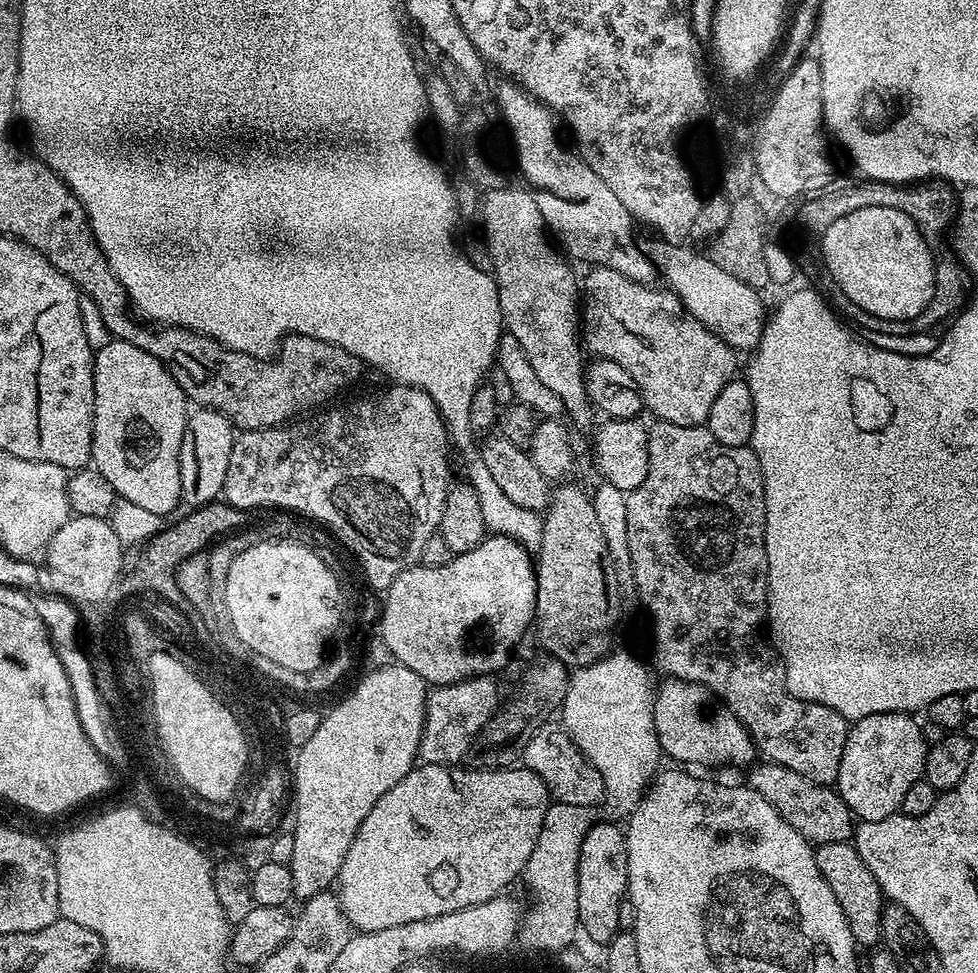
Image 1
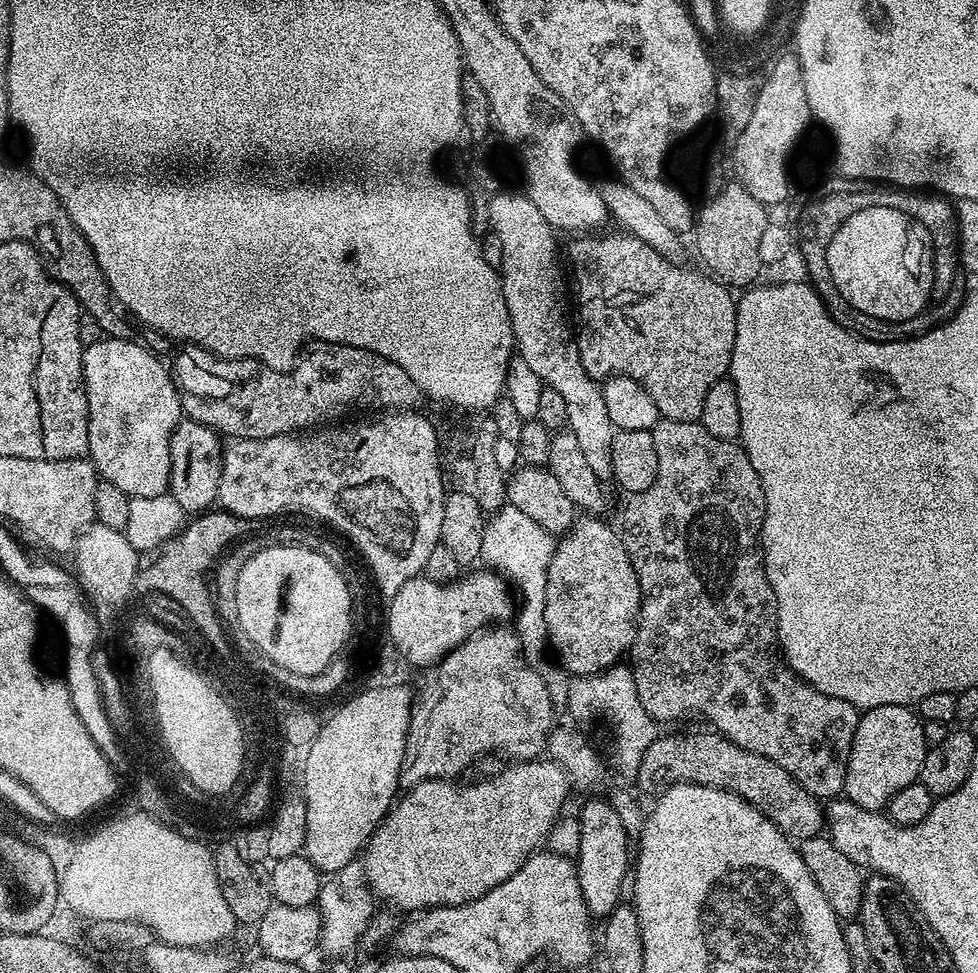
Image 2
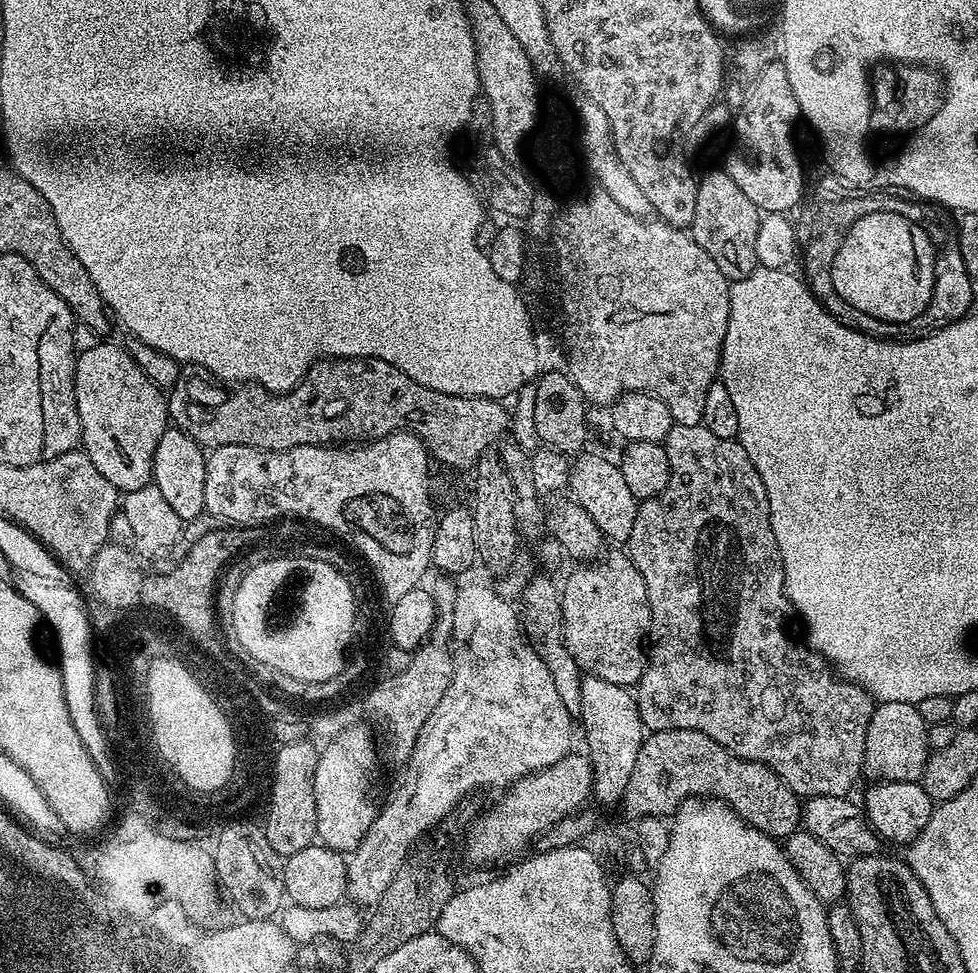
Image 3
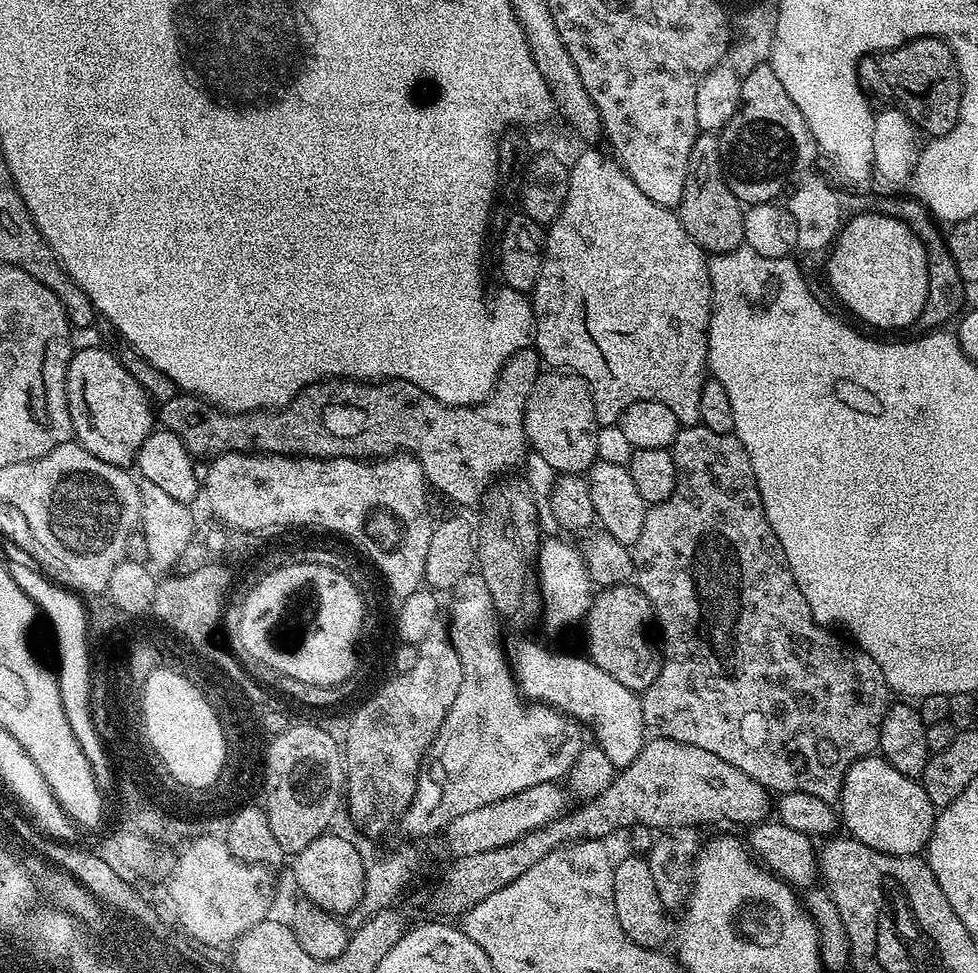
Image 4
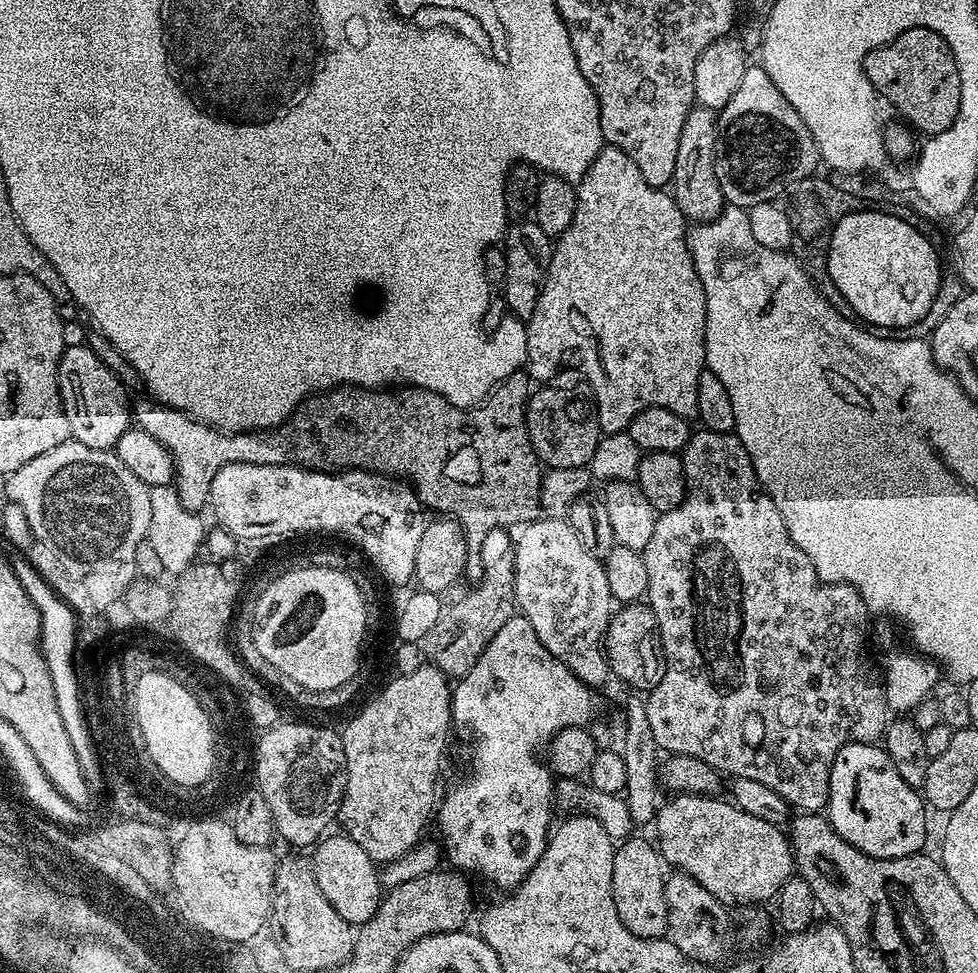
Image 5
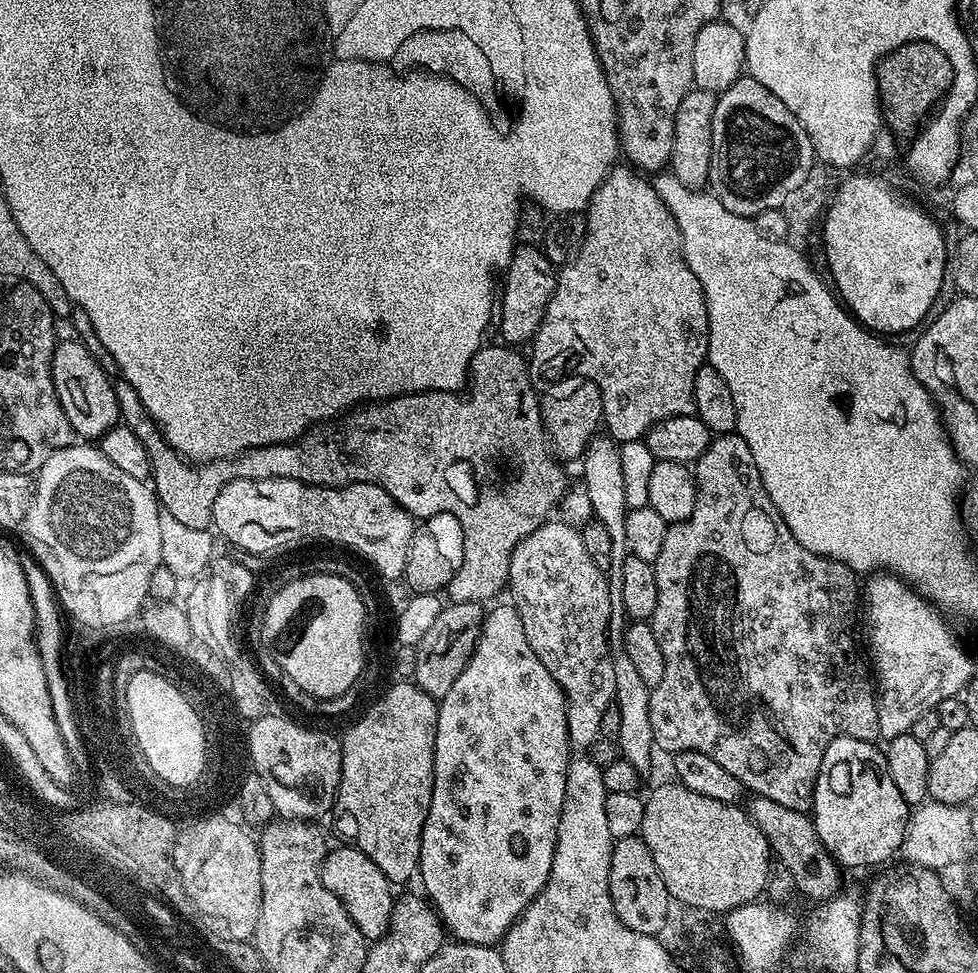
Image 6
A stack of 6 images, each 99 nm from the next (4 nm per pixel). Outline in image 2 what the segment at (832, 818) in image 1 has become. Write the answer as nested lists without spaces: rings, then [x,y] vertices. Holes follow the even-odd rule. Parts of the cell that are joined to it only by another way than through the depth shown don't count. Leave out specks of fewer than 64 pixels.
[[[715,730],[707,731],[692,732],[689,736],[684,732],[677,736],[657,735],[650,750],[642,756],[638,771],[641,786],[663,790],[670,784],[701,784],[733,792],[762,810],[762,814],[766,814],[766,818],[770,818],[770,822],[774,822],[774,826],[778,826],[778,830],[793,842],[825,831],[826,812],[821,801],[810,795],[789,772],[782,770],[778,762],[742,750],[742,746],[730,742]]]

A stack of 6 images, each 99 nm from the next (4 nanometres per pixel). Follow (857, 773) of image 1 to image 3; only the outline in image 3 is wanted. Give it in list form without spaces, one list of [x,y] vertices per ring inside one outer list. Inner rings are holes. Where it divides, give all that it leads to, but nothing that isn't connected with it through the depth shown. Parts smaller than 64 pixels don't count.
[[[906,702],[877,703],[872,710],[870,726],[866,726],[866,750],[863,775],[876,782],[886,780],[919,781],[928,761],[928,725],[916,705]]]

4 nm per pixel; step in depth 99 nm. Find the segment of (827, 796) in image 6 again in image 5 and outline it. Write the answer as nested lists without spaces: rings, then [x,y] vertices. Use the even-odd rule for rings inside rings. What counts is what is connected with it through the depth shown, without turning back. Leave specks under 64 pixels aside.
[[[879,743],[847,744],[838,750],[830,766],[826,815],[850,846],[875,860],[912,856],[925,847],[927,814],[923,795],[894,770],[894,762]]]

